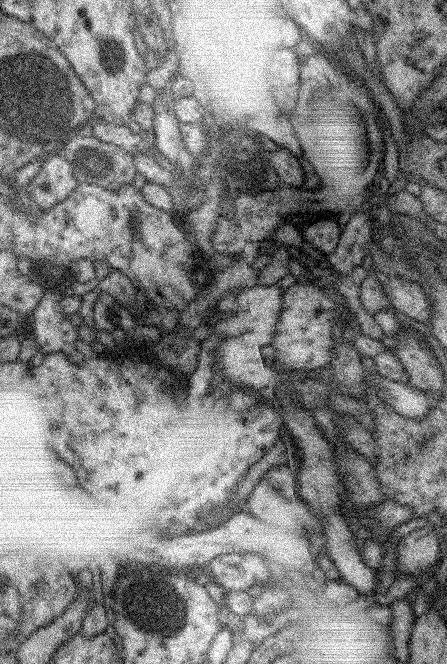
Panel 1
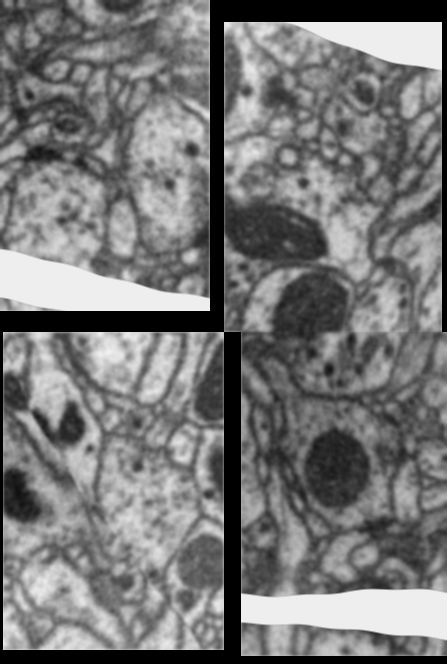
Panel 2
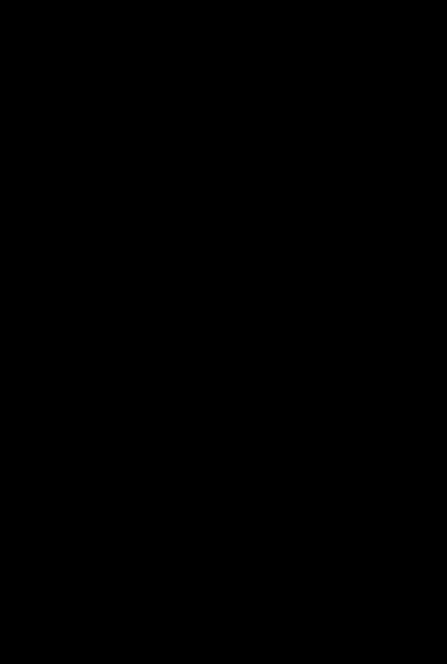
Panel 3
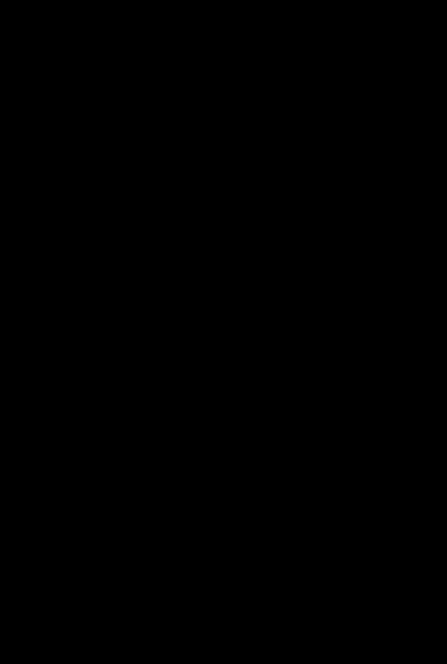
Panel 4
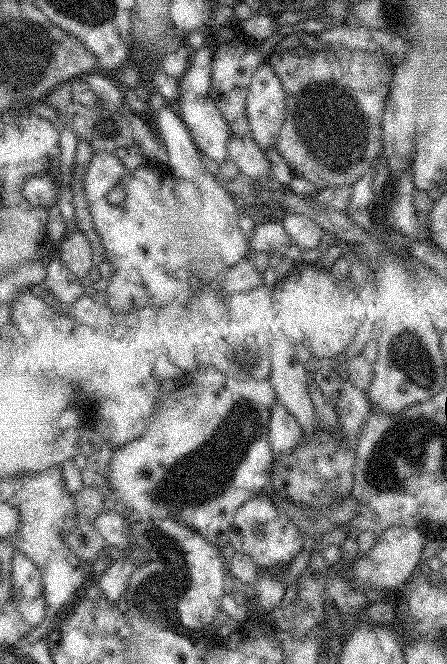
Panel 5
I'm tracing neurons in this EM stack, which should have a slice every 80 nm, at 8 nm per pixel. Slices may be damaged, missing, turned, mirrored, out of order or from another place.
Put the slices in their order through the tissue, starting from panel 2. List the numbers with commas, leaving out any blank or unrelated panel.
2, 5, 1

